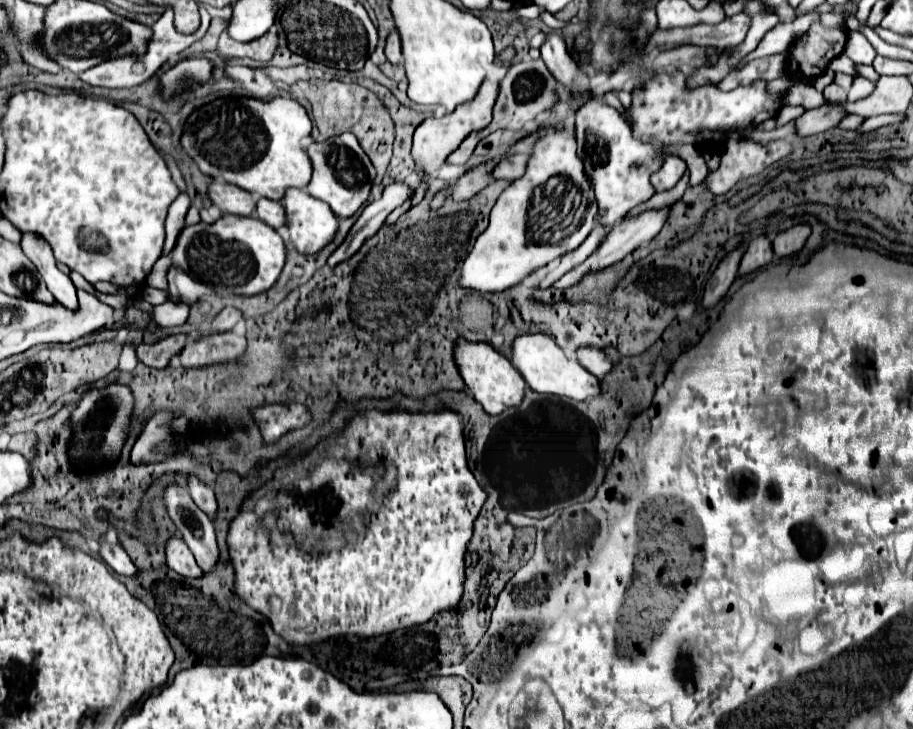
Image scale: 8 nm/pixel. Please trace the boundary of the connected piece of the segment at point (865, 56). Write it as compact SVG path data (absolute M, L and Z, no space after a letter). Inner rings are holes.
M850 31L850 39L848 39L848 47L844 49L844 55L848 55L858 65L872 65L874 57L876 57L876 51L864 35L860 35L856 31Z

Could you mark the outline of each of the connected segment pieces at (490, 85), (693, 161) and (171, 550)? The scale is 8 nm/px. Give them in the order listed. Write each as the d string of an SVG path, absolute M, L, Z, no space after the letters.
M486 79L480 87L480 95L476 95L478 99L474 99L472 103L466 103L464 107L458 107L452 115L444 115L440 119L430 117L418 125L414 133L414 145L412 145L412 157L416 161L418 173L426 173L426 175L436 173L444 165L446 155L452 153L460 145L460 141L464 141L464 137L468 137L472 131L480 131L492 121L492 109L494 109L494 103L498 99L498 89L500 89L498 85L500 83Z
M677 144L667 146L664 149L666 154L675 155L683 159L690 170L691 186L697 186L705 179L708 167L701 153L696 151L696 146L691 144Z
M174 537L168 541L166 545L166 557L168 557L168 567L174 569L178 575L182 577L190 577L190 579L200 579L202 571L194 559L194 555L188 551L188 545Z

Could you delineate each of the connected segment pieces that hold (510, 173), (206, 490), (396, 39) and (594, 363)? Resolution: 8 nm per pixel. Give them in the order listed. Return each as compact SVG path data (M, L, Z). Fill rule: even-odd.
M520 151L516 153L512 159L506 159L504 163L500 163L496 169L494 169L494 175L498 179L508 179L508 181L514 181L518 177L522 177L528 167L528 161L532 157L532 151Z
M188 477L188 491L190 491L190 497L194 499L194 503L214 521L216 511L218 511L218 499L216 499L214 491L210 487L202 485L196 477Z
M392 31L386 41L386 57L392 65L402 65L402 43L398 31Z
M584 347L582 351L578 351L578 361L584 369L588 369L598 379L604 379L606 375L612 373L612 359L604 351Z

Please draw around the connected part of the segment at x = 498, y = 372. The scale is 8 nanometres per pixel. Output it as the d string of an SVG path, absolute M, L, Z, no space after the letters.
M464 339L458 341L456 345L456 361L462 367L462 379L466 387L470 389L472 397L484 407L488 415L500 415L502 411L510 407L518 407L524 399L526 391L526 381L522 375L514 369L510 359L500 355L492 345L488 343L466 343Z

